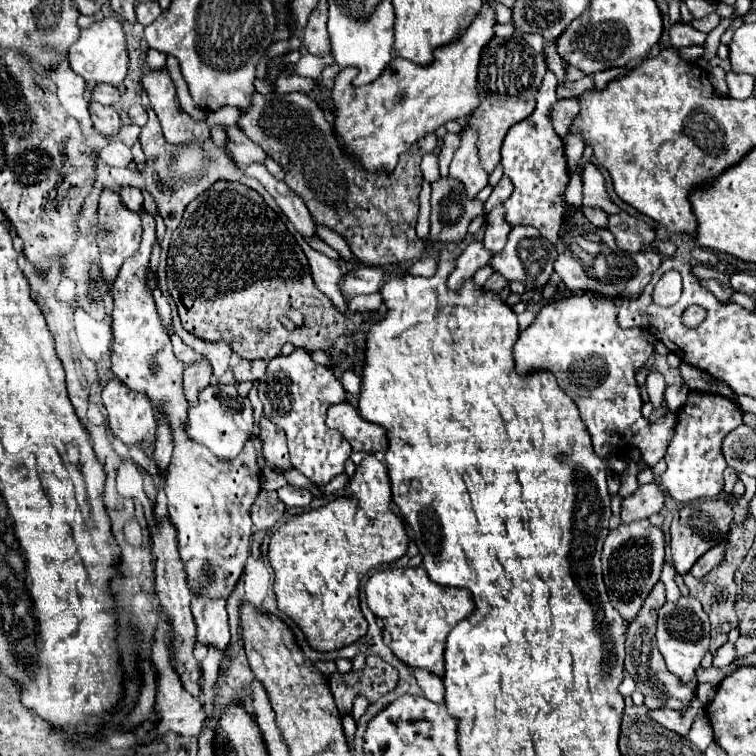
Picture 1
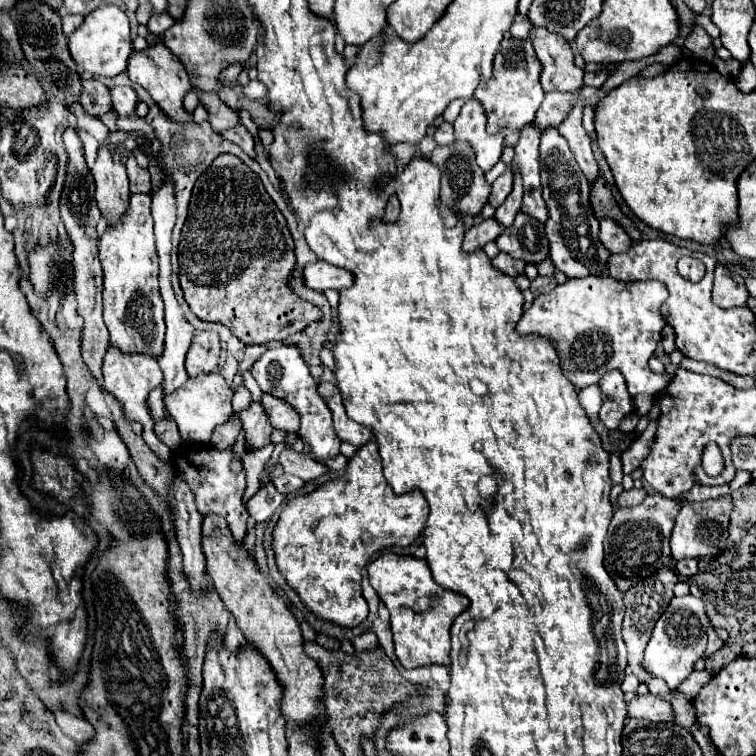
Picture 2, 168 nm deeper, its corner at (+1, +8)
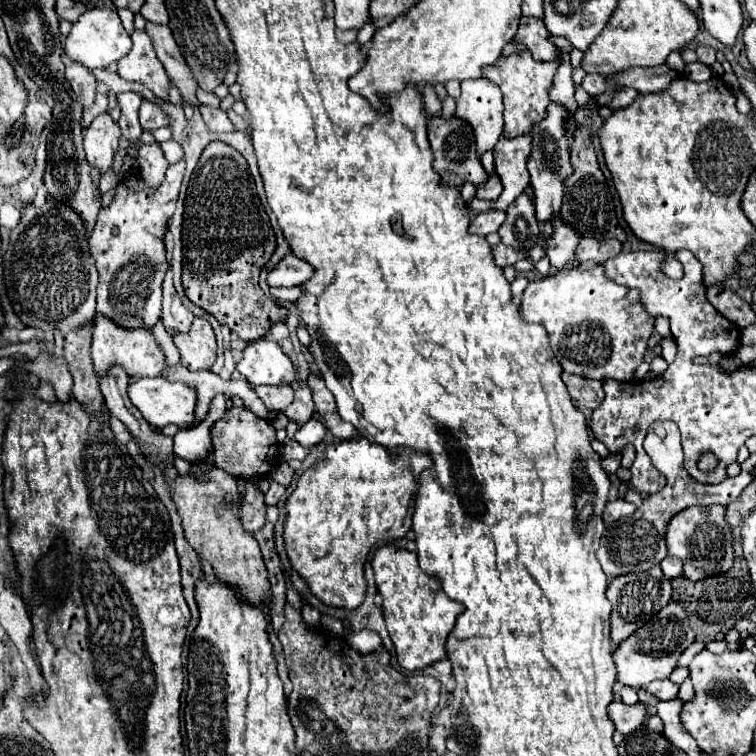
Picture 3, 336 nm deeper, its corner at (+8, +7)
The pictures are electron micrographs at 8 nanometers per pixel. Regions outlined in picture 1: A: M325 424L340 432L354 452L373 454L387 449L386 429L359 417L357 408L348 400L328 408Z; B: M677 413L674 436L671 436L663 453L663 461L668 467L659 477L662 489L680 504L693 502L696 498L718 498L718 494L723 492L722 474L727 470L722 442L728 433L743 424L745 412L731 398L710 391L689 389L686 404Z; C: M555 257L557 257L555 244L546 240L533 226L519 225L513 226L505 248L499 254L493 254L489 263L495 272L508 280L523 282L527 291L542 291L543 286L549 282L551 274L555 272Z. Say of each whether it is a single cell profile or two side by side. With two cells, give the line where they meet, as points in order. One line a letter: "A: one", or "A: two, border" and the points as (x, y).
A: one
B: one
C: one

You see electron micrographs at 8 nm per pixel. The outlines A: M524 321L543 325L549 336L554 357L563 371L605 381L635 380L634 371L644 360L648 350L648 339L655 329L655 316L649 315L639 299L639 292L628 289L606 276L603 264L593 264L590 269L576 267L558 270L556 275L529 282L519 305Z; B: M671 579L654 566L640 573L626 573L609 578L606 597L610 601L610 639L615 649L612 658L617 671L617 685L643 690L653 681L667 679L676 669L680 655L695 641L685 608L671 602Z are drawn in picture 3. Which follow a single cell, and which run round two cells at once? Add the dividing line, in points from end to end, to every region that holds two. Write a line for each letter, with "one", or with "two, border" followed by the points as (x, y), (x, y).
A: one
B: two, border (670, 602), (642, 625), (615, 646)

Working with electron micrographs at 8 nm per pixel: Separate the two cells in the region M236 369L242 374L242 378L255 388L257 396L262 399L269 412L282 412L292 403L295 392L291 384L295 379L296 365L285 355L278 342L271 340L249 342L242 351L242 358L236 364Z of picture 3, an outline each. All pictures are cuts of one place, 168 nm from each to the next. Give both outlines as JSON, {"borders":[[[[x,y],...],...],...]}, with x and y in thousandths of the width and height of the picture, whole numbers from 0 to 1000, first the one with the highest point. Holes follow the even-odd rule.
{"borders":[[[[339,450],[329,452],[321,462],[320,474],[312,481],[312,488],[320,495],[320,500],[337,513],[349,509],[385,509],[390,501],[392,483],[377,470],[368,452]]],[[[385,509],[341,511],[337,512],[337,517],[340,524],[347,528],[348,534],[354,540],[354,544],[364,544],[365,546],[378,541],[386,533],[390,521]]]]}

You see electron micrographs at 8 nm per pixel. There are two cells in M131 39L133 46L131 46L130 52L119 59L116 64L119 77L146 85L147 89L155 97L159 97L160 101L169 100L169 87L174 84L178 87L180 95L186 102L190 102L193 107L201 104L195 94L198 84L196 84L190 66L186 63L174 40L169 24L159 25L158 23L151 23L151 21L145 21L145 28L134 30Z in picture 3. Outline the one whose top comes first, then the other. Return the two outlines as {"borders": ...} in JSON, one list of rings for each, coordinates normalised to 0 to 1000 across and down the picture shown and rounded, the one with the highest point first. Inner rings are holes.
{"borders":[[[[192,28],[189,40],[198,48],[206,73],[214,82],[226,111],[235,115],[238,126],[246,135],[251,135],[255,142],[263,140],[266,136],[258,124],[262,111],[230,53],[224,32],[210,33]]],[[[177,40],[173,52],[176,61],[172,69],[153,85],[157,102],[193,112],[212,134],[224,132],[226,108],[206,73],[198,48],[190,40]]]]}

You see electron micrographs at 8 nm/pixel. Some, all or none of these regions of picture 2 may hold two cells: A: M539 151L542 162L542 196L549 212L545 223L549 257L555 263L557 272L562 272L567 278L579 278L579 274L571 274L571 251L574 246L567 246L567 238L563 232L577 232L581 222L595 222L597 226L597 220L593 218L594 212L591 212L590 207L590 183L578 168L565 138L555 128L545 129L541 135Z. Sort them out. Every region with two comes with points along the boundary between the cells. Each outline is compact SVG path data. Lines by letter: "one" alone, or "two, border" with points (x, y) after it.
A: one

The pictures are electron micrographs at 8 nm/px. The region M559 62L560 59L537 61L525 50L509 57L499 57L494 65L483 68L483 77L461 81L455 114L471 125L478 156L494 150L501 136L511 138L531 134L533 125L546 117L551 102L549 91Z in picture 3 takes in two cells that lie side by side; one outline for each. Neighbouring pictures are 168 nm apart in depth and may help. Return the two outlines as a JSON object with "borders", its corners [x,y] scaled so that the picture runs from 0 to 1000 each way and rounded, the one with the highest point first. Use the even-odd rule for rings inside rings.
{"borders":[[[[698,66],[676,71],[673,75],[663,74],[653,82],[651,87],[643,87],[639,90],[639,102],[659,112],[659,116],[664,119],[665,124],[665,157],[667,169],[665,180],[687,181],[690,179],[702,177],[702,172],[708,163],[717,160],[724,152],[724,142],[729,132],[726,128],[726,120],[729,114],[731,114],[733,99],[737,98],[741,78],[733,81],[710,81],[702,75],[702,70]]],[[[642,102],[610,107],[610,124],[603,132],[602,151],[623,165],[632,206],[653,198],[665,180],[665,147],[665,124],[659,112]]]]}

